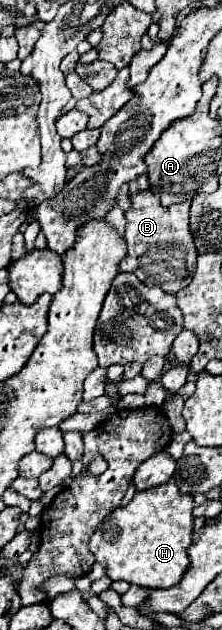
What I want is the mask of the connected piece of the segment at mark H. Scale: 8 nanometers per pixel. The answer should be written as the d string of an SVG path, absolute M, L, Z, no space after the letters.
M171 479L159 487L135 493L127 507L115 509L95 529L89 549L97 563L105 567L111 581L127 581L149 589L169 589L183 577L189 557L187 547L193 533L193 497L177 489Z

